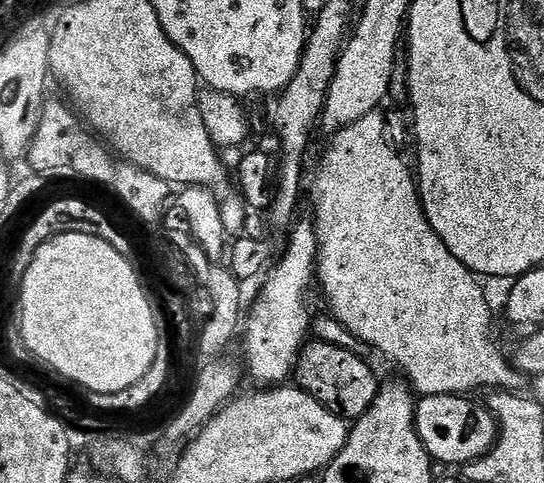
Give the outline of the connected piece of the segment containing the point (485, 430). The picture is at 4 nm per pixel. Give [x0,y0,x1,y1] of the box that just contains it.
[414,395,498,466]

